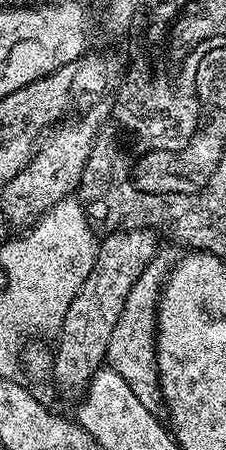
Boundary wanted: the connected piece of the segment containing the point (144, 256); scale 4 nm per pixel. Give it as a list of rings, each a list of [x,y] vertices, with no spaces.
[[[112,231],[104,239],[107,240],[99,243],[99,252],[89,277],[85,277],[85,285],[77,289],[77,297],[73,297],[69,313],[65,313],[65,321],[59,326],[59,344],[53,347],[49,375],[55,378],[56,389],[72,401],[83,398],[91,378],[104,366],[109,337],[113,337],[113,325],[117,325],[117,317],[121,317],[121,309],[125,309],[125,297],[129,297],[129,289],[133,289],[137,277],[145,273],[157,254],[157,235],[153,231]]]

